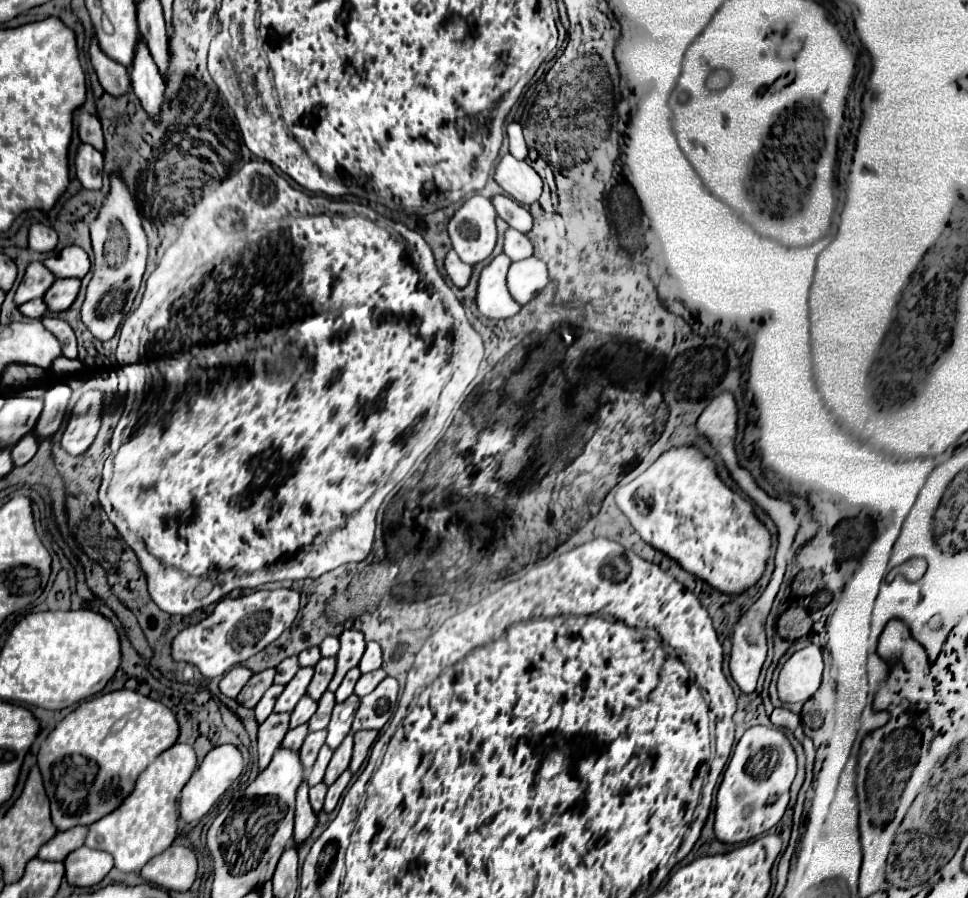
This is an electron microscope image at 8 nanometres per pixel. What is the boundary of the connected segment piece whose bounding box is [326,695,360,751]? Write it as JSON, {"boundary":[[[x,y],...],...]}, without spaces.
{"boundary":[[[350,695],[344,703],[338,703],[334,705],[334,711],[332,711],[332,719],[330,719],[330,725],[328,725],[328,737],[326,737],[326,745],[334,751],[338,749],[338,745],[344,741],[344,737],[350,733],[350,725],[352,725],[352,719],[354,719],[354,713],[358,709],[358,703],[360,699],[356,695]]]}

